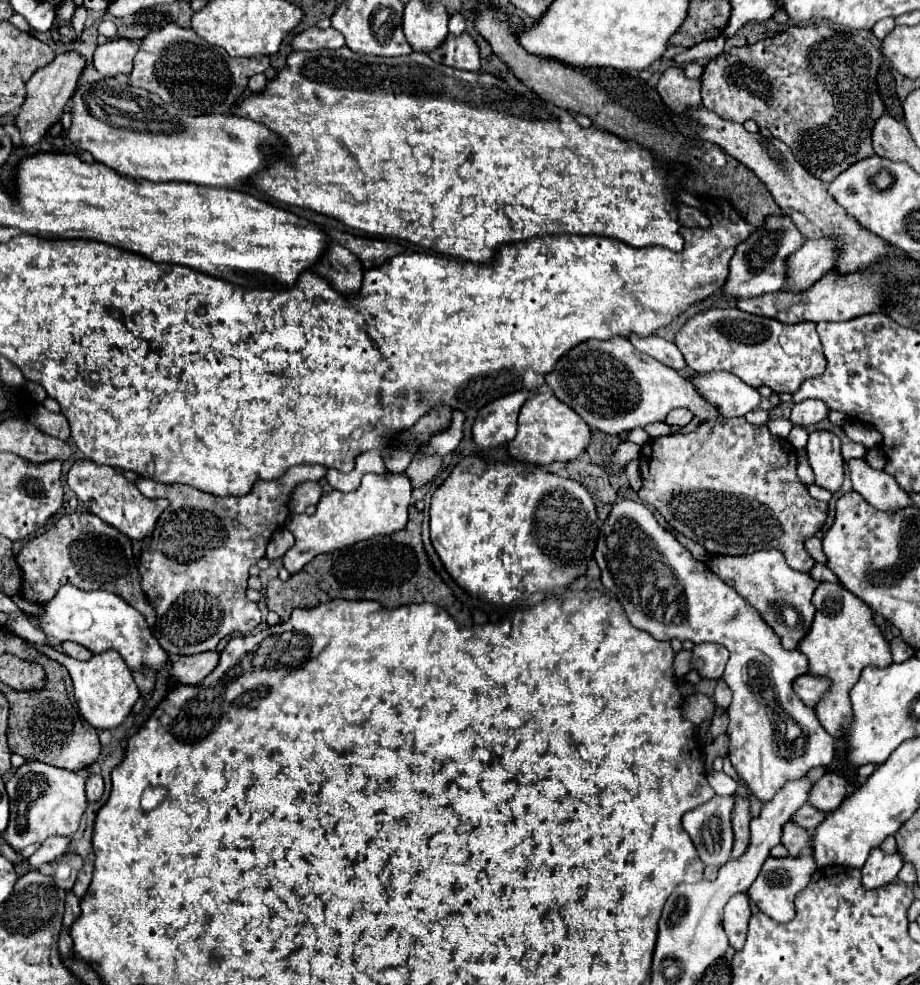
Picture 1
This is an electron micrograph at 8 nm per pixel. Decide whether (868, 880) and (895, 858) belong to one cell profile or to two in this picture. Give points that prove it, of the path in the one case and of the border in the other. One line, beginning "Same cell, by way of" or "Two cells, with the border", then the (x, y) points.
Same cell, by way of (874, 880)

